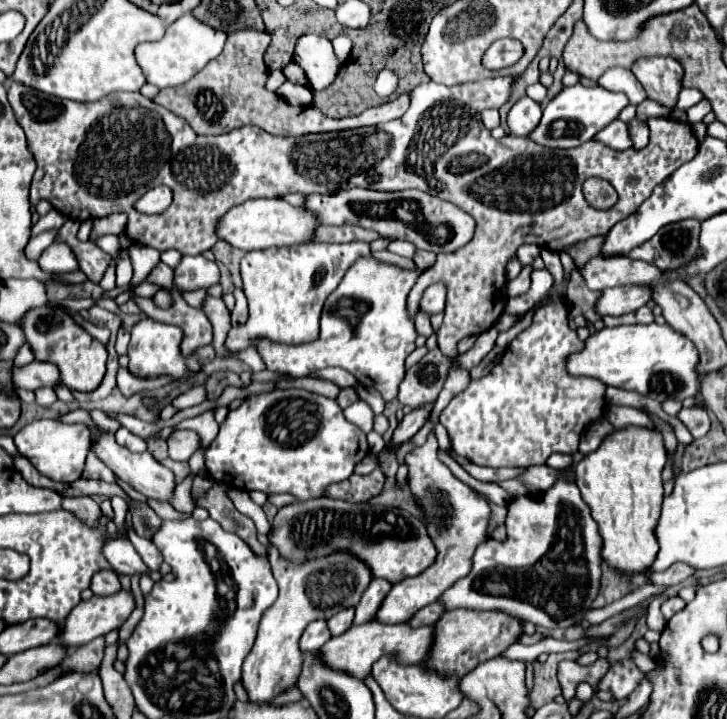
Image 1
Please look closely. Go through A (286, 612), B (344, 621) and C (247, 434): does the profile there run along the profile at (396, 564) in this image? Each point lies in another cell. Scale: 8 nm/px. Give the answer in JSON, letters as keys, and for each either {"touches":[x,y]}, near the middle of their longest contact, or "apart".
{"A":{"touches":[322,556]},"B":"apart","C":{"touches":[311,498]}}

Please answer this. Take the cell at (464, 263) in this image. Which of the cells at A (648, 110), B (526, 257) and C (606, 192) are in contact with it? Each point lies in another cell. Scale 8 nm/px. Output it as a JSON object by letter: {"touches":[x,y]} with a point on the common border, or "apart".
{"A":{"touches":[656,116]},"B":{"touches":[527,243]},"C":{"touches":[608,182]}}

